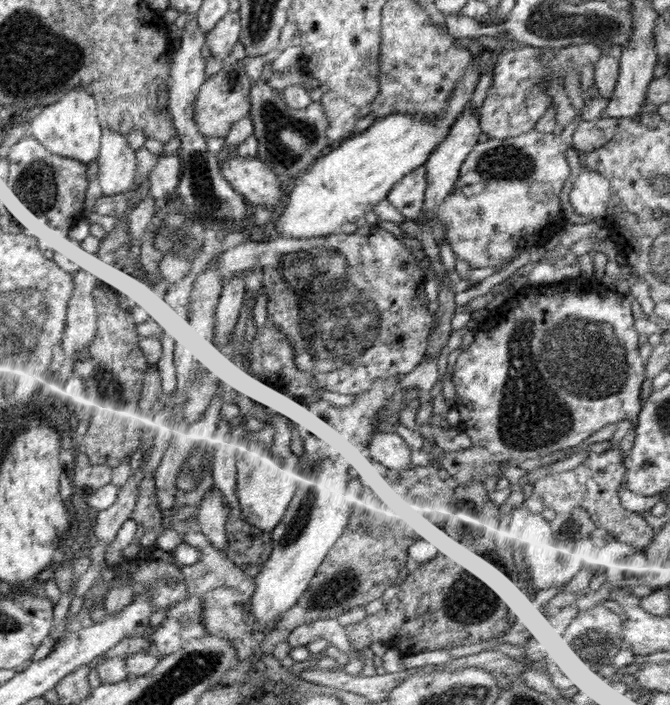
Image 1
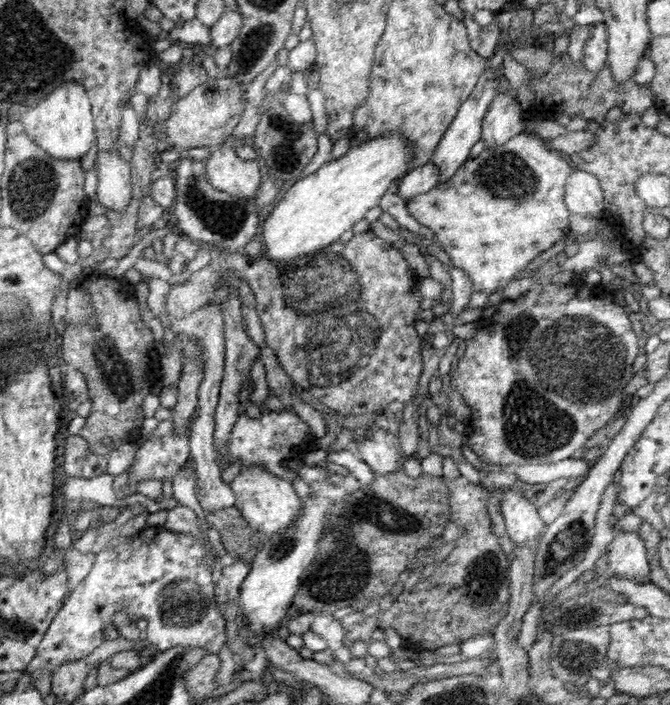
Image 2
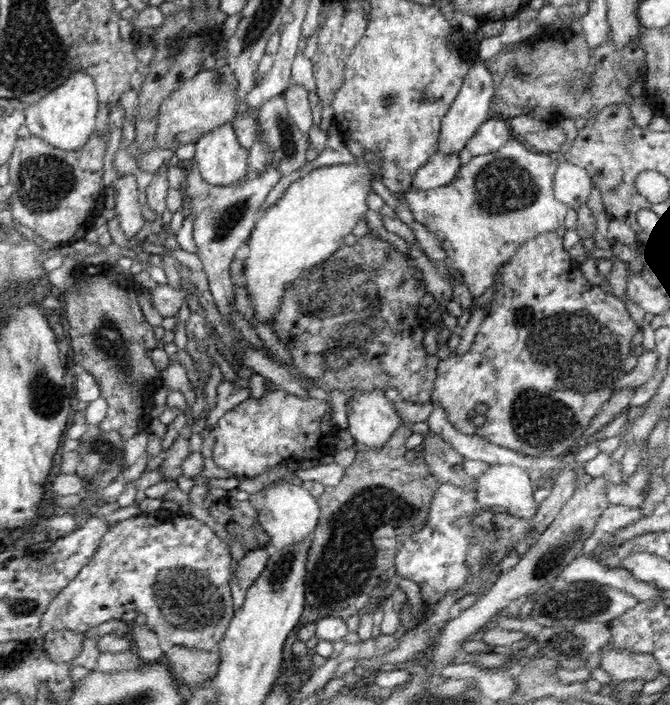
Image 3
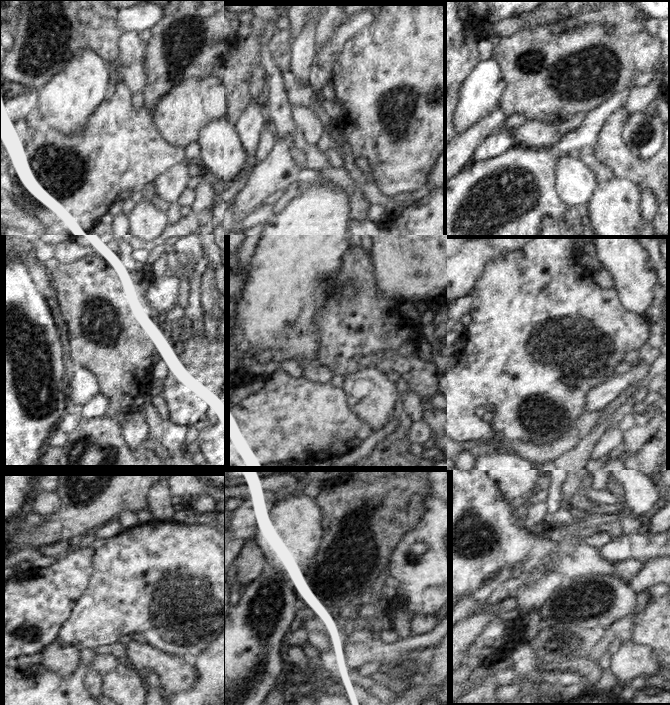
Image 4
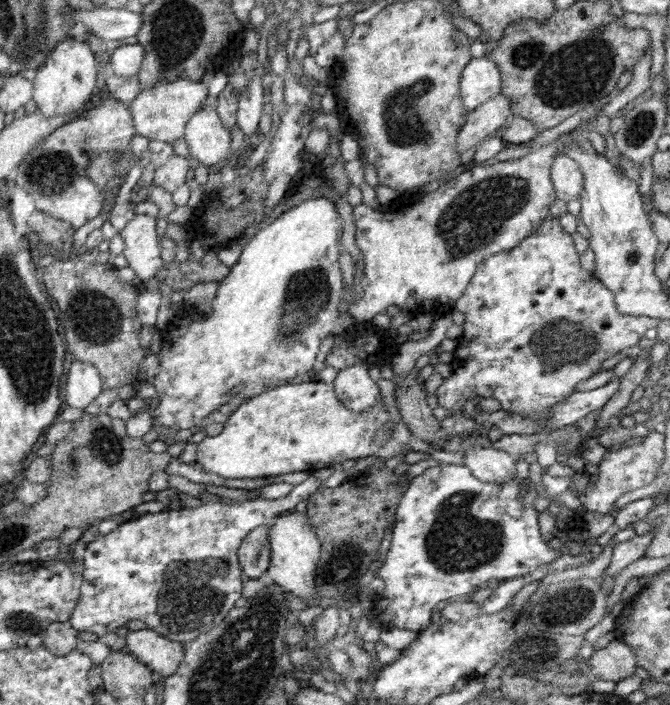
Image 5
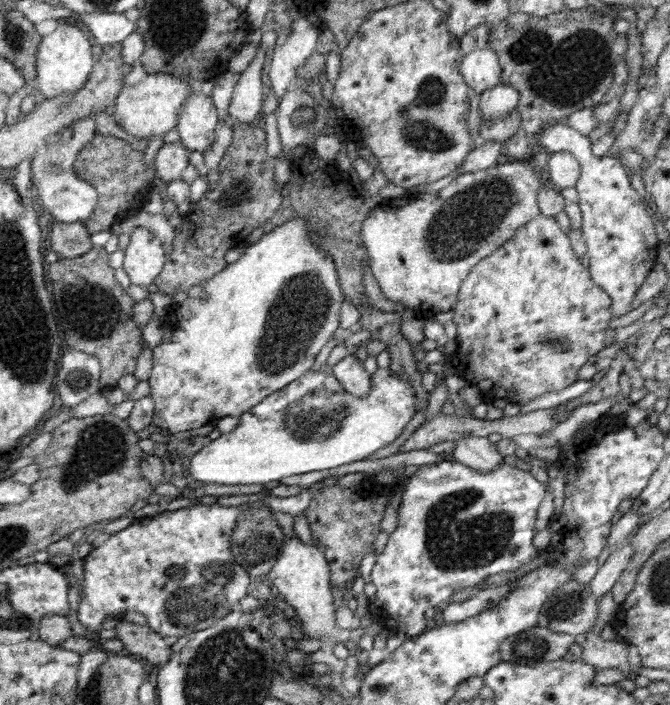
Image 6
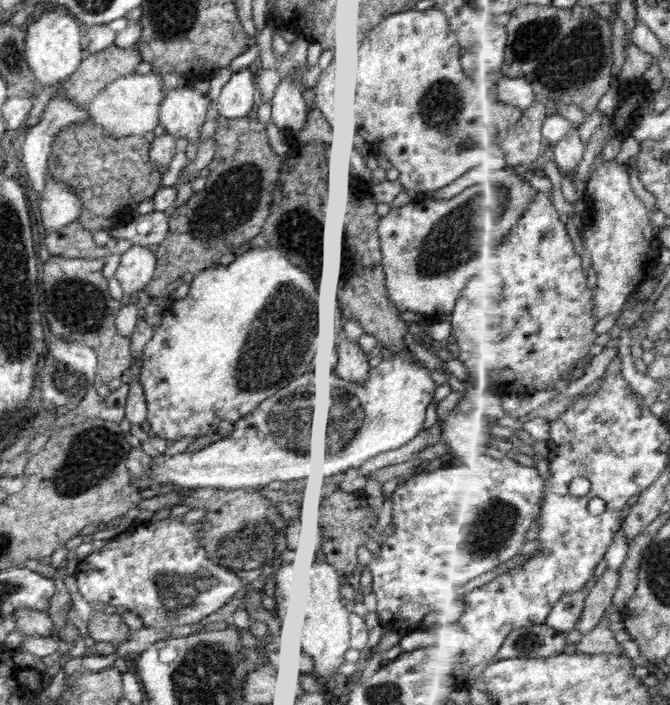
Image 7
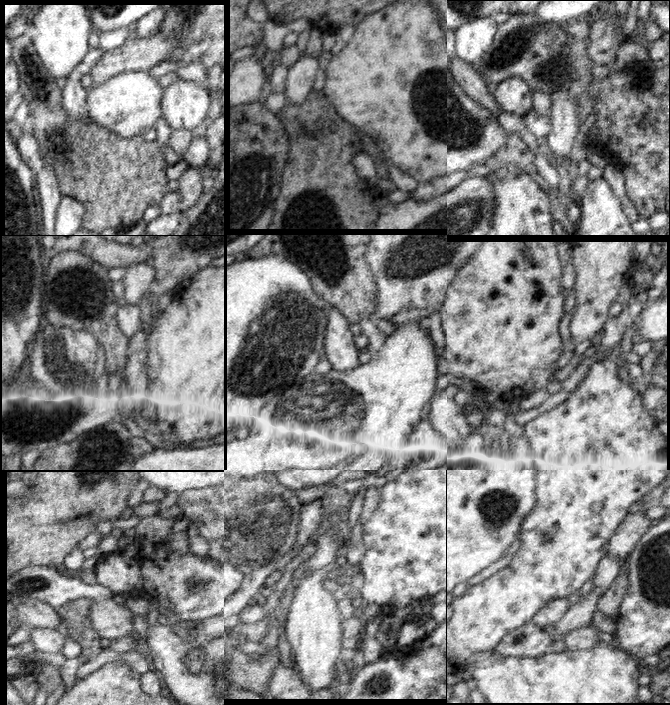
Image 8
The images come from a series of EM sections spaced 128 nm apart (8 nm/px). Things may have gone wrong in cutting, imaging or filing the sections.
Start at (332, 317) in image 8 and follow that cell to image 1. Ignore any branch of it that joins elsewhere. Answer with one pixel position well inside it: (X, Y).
(389, 449)

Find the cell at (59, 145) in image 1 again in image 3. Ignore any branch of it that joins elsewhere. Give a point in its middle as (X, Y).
(66, 119)

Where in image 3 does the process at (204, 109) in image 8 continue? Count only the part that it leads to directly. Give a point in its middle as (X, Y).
(220, 155)

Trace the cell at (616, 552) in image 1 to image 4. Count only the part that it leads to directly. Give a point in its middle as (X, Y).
(669, 571)

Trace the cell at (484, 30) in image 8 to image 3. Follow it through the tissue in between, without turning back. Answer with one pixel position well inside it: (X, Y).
(471, 112)

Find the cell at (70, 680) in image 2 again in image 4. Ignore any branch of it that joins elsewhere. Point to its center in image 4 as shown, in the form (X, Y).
(63, 658)

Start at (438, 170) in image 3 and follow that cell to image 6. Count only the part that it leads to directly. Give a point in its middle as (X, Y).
(498, 104)

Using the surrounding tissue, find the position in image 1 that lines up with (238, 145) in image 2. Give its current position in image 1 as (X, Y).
(242, 135)

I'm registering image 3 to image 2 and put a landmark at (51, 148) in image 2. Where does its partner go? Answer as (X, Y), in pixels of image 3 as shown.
(58, 150)

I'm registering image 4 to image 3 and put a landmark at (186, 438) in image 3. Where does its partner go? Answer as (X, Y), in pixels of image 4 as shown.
(180, 439)

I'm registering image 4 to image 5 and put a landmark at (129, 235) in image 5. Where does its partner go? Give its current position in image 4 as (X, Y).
(133, 234)

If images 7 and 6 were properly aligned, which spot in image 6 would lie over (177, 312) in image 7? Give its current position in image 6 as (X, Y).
(184, 309)

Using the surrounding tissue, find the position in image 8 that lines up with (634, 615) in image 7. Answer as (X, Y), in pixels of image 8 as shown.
(629, 615)

